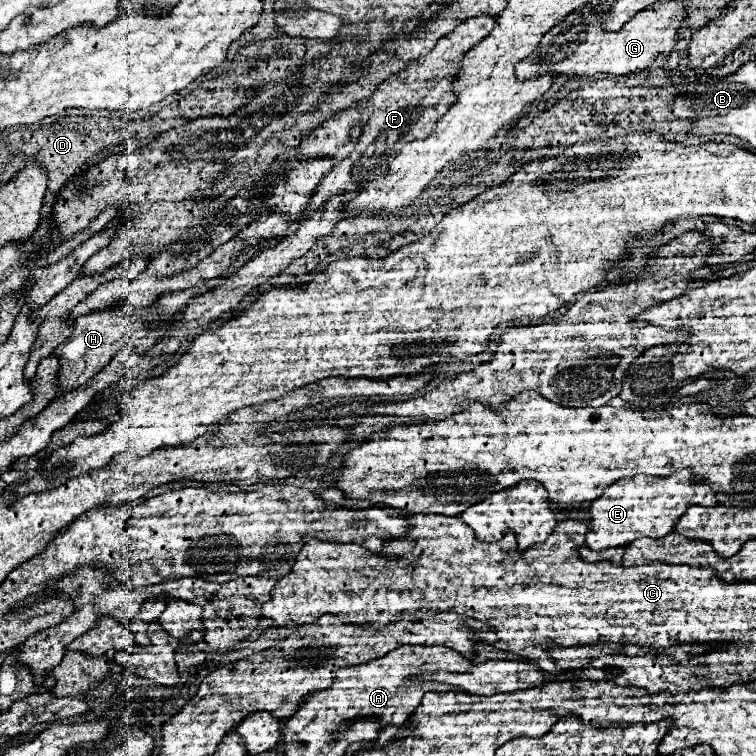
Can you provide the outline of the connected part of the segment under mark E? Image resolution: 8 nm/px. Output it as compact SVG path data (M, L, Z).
M690 469L676 471L668 477L636 475L630 479L620 479L608 485L608 489L604 489L604 493L592 501L586 545L592 551L604 551L608 547L630 545L640 537L666 537L674 531L676 521L686 513L690 505L716 505L716 493L708 485L694 485Z

